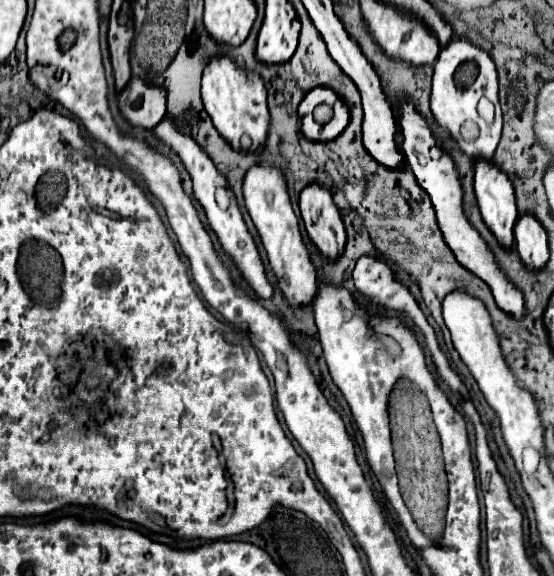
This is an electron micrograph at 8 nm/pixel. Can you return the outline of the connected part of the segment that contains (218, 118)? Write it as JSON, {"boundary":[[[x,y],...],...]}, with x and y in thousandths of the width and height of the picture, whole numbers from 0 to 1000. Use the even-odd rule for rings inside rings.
{"boundary":[[[386,101],[368,118],[365,174],[397,236],[426,260],[437,264],[437,243],[448,243],[444,264],[466,264],[480,253],[487,198],[480,181],[480,153],[466,128],[430,118],[415,101]]]}

